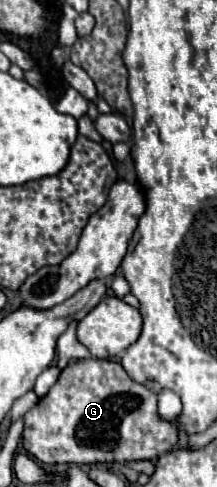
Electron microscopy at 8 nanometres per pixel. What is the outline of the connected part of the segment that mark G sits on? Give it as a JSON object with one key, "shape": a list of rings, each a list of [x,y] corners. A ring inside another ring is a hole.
{"shape":[[[81,359],[69,363],[61,369],[49,393],[23,415],[23,447],[49,465],[153,461],[165,455],[177,441],[177,425],[157,415],[157,395],[135,383],[111,359]]]}

